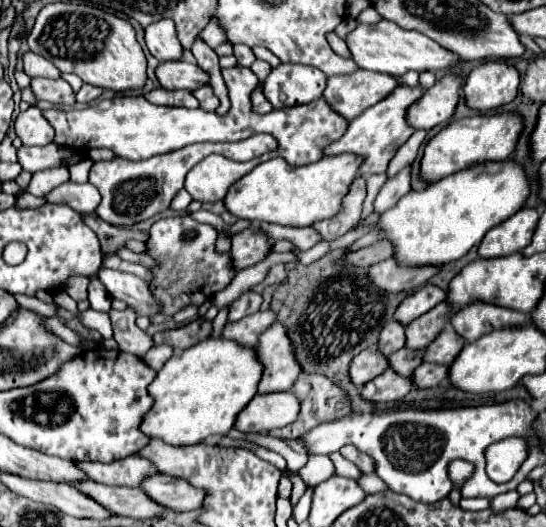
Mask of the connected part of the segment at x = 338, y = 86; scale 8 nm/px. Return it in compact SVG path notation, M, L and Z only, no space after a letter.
M357 70L347 76L329 76L323 98L337 114L347 120L357 118L369 106L381 102L397 86L389 74L373 74L371 70Z

